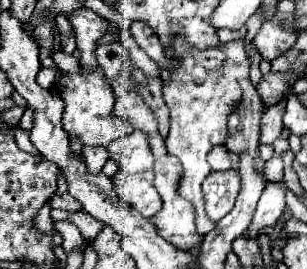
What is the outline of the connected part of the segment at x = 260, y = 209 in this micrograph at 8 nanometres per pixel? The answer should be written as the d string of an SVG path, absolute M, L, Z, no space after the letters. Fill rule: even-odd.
M268 183L260 201L258 201L258 207L254 211L254 217L252 217L252 223L248 227L248 237L254 237L258 235L260 231L276 225L278 217L282 215L282 211L286 209L286 201L284 201L284 193L288 191L286 183L280 183L280 185L274 185L274 183Z

